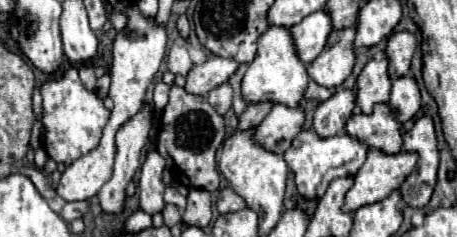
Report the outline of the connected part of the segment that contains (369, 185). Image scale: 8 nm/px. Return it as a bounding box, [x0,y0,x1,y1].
[343,148,417,212]

